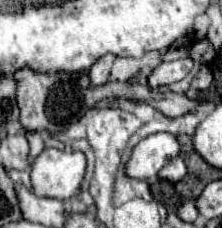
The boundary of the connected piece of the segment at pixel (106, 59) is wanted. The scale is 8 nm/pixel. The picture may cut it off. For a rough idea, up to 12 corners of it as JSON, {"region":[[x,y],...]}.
{"region":[[114,54],[102,58],[90,68],[88,78],[104,84],[110,78]]}

